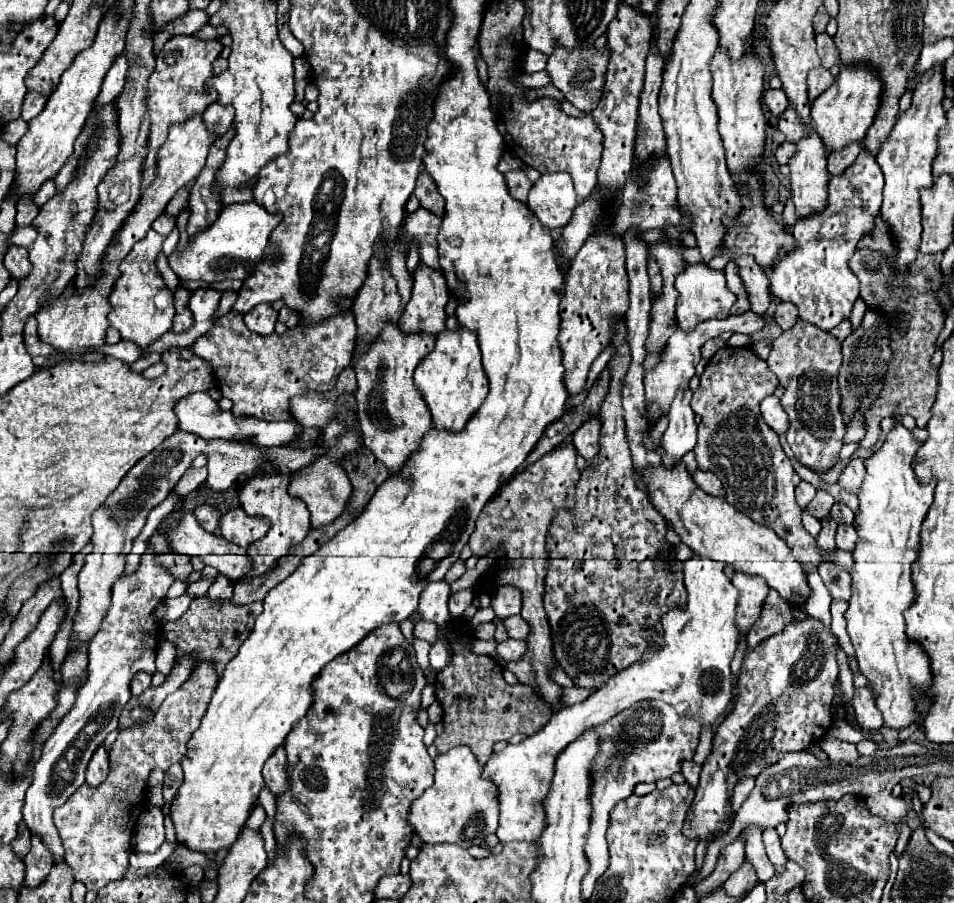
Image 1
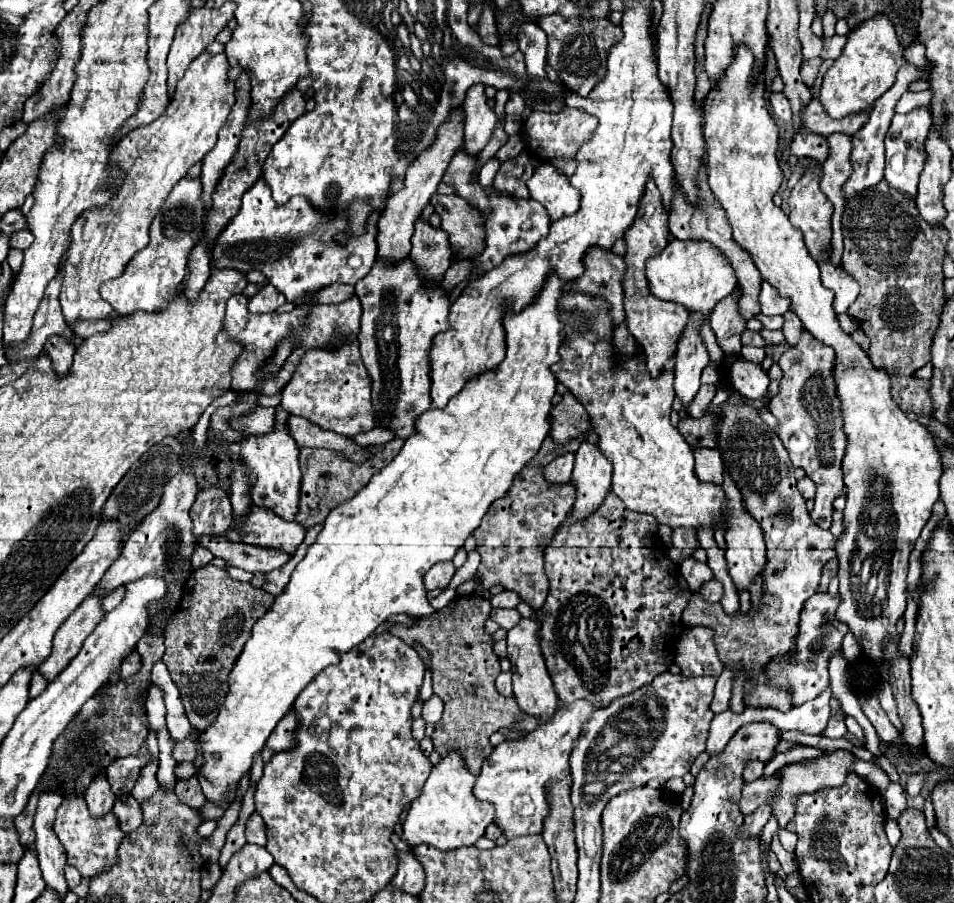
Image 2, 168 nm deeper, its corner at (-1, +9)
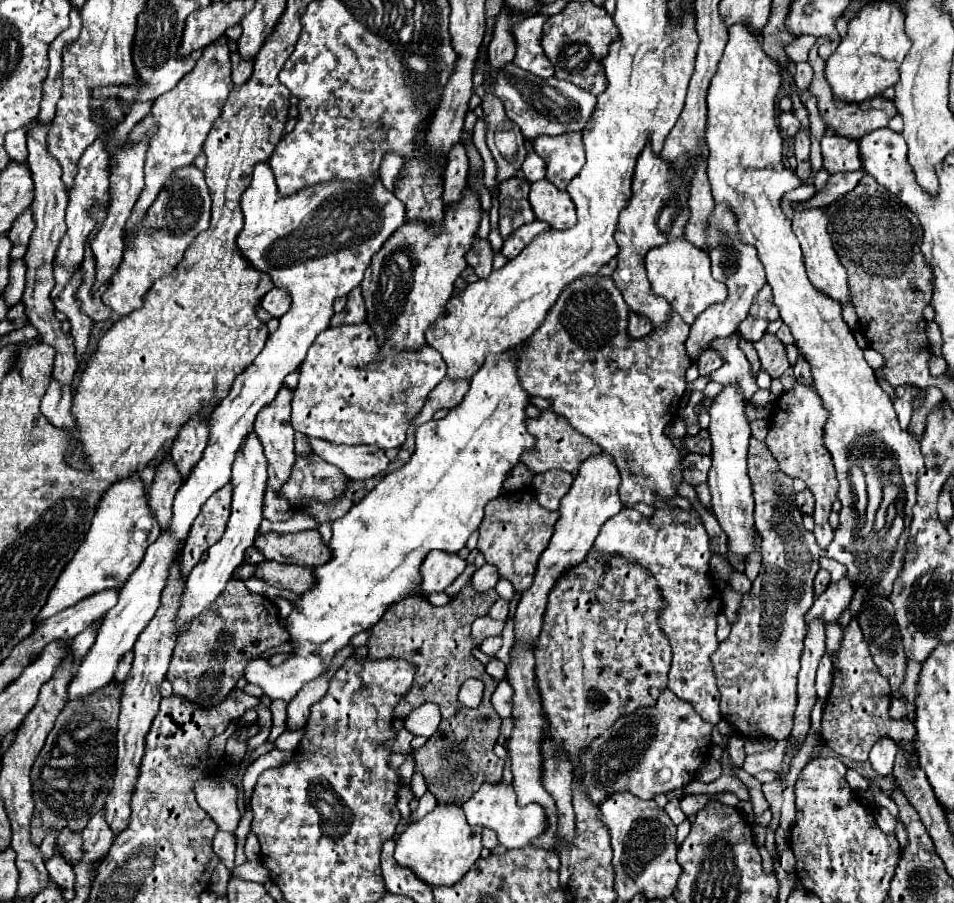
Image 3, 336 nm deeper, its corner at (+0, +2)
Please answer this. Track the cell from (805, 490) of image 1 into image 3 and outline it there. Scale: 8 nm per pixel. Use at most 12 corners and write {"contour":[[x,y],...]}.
{"contour":[[808,489],[796,493],[798,509],[810,515],[814,495]]}

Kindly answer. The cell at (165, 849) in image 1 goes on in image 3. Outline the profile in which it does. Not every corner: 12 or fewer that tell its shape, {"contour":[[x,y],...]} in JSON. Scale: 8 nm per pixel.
{"contour":[[202,777],[194,783],[198,805],[218,829],[240,821],[236,787]]}

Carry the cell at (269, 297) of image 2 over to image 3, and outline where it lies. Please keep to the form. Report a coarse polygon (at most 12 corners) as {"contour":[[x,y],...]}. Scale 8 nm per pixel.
{"contour":[[270,289],[262,297],[262,309],[282,317],[290,307],[290,295]]}

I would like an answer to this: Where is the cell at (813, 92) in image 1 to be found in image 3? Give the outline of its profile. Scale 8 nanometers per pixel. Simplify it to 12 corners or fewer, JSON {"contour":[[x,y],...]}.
{"contour":[[798,63],[794,81],[798,89],[808,89],[812,83],[810,63]]}

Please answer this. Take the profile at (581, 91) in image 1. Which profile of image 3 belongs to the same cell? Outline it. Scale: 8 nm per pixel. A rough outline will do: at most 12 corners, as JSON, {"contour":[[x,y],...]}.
{"contour":[[594,3],[550,15],[542,49],[556,77],[600,95],[620,39]]}

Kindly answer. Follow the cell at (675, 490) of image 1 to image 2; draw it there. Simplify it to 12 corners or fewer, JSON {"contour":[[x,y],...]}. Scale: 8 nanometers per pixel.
{"contour":[[563,292],[555,378],[587,410],[627,508],[725,524],[671,426],[675,358],[615,362],[607,308]]}

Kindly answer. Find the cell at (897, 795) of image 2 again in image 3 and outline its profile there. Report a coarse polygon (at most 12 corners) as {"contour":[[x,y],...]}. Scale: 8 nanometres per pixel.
{"contour":[[838,623],[826,627],[826,651],[836,657],[842,641]]}

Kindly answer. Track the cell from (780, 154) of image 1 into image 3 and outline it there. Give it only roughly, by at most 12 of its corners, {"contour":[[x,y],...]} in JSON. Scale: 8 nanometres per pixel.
{"contour":[[832,131],[822,137],[824,169],[830,175],[862,169],[858,143]]}

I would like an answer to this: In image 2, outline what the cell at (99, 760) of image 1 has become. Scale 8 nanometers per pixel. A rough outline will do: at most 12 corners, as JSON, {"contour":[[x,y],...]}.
{"contour":[[105,776],[87,788],[85,800],[95,818],[111,812],[115,794]]}

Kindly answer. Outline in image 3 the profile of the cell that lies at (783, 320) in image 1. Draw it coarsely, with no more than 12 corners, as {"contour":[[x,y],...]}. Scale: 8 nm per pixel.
{"contour":[[798,353],[794,375],[798,381],[810,383],[810,363]]}

